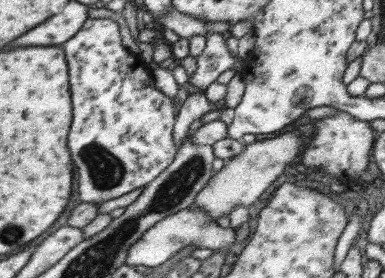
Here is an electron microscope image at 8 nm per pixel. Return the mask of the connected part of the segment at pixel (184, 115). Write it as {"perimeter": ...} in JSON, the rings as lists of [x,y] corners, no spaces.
{"perimeter":[[[204,92],[190,94],[176,116],[176,123],[173,129],[174,133],[172,135],[174,145],[177,148],[182,146],[184,138],[187,136],[190,126],[195,120],[211,110],[220,109],[220,107],[225,107],[225,99],[215,104],[210,103],[206,99]]]}

